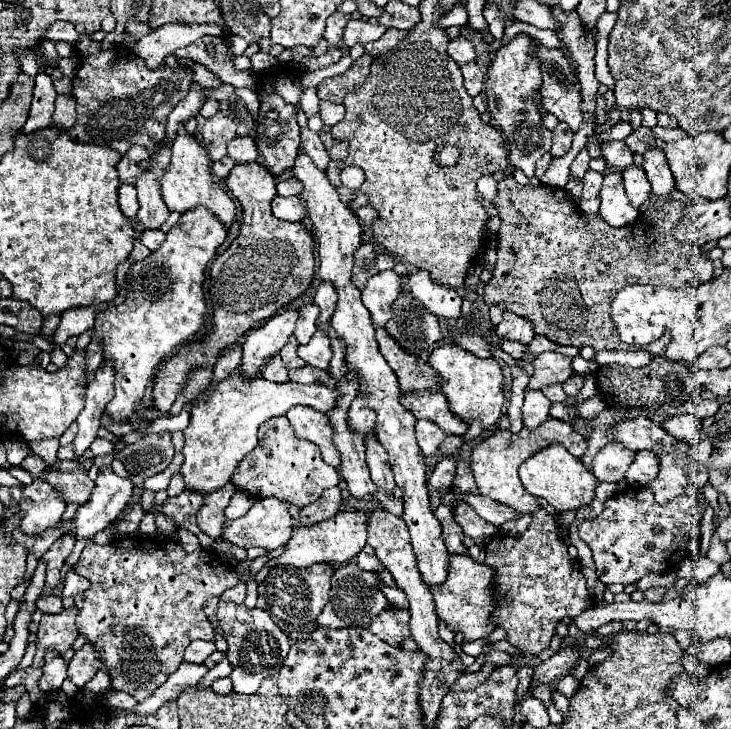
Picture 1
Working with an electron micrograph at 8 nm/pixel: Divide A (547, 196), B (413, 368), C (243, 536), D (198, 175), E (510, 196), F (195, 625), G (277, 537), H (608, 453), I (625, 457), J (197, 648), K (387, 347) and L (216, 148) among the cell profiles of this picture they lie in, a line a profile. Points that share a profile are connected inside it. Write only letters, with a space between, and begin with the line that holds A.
A E
B K
C G
D
F
H I
J
L

